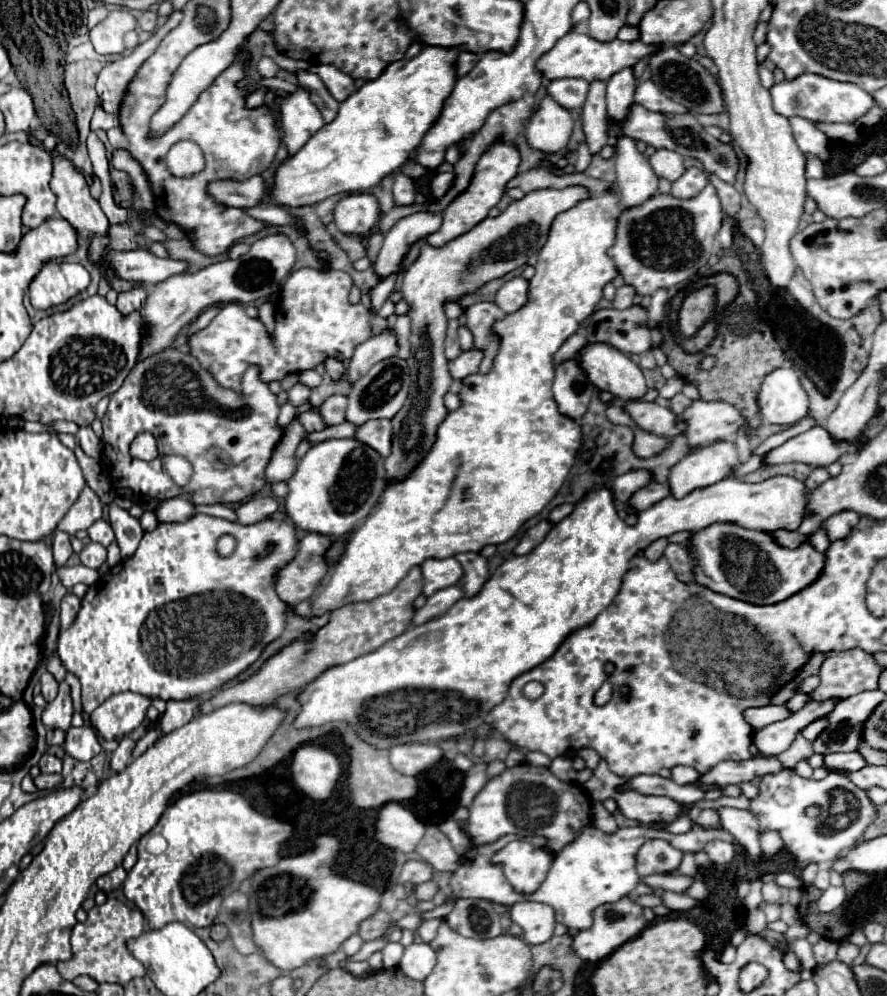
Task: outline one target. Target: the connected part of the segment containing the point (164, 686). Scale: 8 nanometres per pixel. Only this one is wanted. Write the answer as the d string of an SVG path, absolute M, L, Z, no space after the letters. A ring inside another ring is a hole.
M197 514L189 522L161 524L157 530L147 532L135 556L123 560L111 568L109 576L101 576L89 586L75 622L59 632L55 654L65 670L81 682L83 712L89 714L109 696L127 690L147 698L187 700L209 694L237 678L285 628L287 604L275 592L275 578L295 554L295 526L271 518L243 526L239 522ZM223 534L231 534L237 540L237 548L229 558L217 554L217 538ZM267 544L275 544L271 554L265 554Z

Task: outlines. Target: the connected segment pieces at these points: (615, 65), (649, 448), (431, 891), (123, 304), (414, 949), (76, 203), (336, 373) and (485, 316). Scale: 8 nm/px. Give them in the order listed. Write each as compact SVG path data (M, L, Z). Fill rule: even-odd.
M571 30L565 38L561 38L549 52L545 52L537 60L535 68L541 72L543 80L555 80L555 78L567 78L567 76L585 78L587 82L607 80L609 76L613 76L621 68L633 66L635 62L639 62L643 56L651 54L653 50L657 50L655 44L647 46L647 44L641 44L639 40L635 40L635 42L621 42L621 40L599 42L599 40L593 40L589 34Z
M635 424L631 428L637 432L637 444L633 444L633 450L637 452L637 456L653 456L653 452L661 452L661 448L665 448L667 438L645 432L645 430L637 428Z
M429 880L429 882L423 882L423 884L419 884L419 886L415 888L415 898L417 898L417 900L433 900L433 896L435 896L437 892L439 892L437 882Z
M135 282L131 290L119 292L117 308L119 308L123 314L129 314L129 312L133 312L133 310L139 310L139 308L143 306L145 298L147 298L147 288L145 288L145 284Z
M419 942L405 948L405 954L399 962L399 970L413 980L425 980L425 976L429 976L429 972L433 970L435 962L437 962L437 954L431 948L431 944Z
M49 148L49 154L53 156L51 190L57 194L57 214L65 216L65 220L69 220L77 228L77 232L81 232L81 238L89 238L91 240L89 256L91 256L91 260L103 264L105 262L105 246L109 242L107 216L99 208L99 202L89 194L89 184L87 184L85 176L75 168L75 164L71 160L67 160L67 158L61 158L55 148Z
M329 356L329 358L325 358L325 372L331 376L331 378L341 378L343 376L343 372L345 372L345 366L343 366L343 362L339 360L339 358L333 358L333 356Z
M493 302L473 304L465 312L465 326L473 334L473 346L483 352L479 372L489 372L493 362L493 352L497 352L497 340L493 340L491 324L499 320L499 312L501 308L497 308Z

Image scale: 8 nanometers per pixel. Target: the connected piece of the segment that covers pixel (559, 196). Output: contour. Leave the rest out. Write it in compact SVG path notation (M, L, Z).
M567 186L563 190L533 190L527 192L521 200L515 200L501 212L497 218L485 218L481 224L451 240L449 244L435 248L427 242L421 244L419 256L405 268L401 294L409 304L411 318L411 392L405 402L405 408L397 412L393 422L393 452L385 458L385 470L389 480L405 476L425 452L433 446L433 432L437 424L445 420L447 410L443 406L443 396L449 392L453 378L449 376L449 360L443 354L443 340L447 332L445 302L459 302L467 294L475 294L487 282L501 278L513 272L519 266L525 266L531 254L537 254L547 242L551 224L555 216L567 212L577 202L591 198L589 188L585 186Z

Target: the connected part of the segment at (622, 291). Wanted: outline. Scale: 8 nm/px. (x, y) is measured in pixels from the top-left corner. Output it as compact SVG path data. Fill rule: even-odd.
M621 286L619 290L617 290L617 294L615 294L615 300L613 300L613 308L617 308L617 310L625 310L625 308L629 308L631 304L633 304L633 296L635 296L637 292L635 292L635 288L633 286Z

